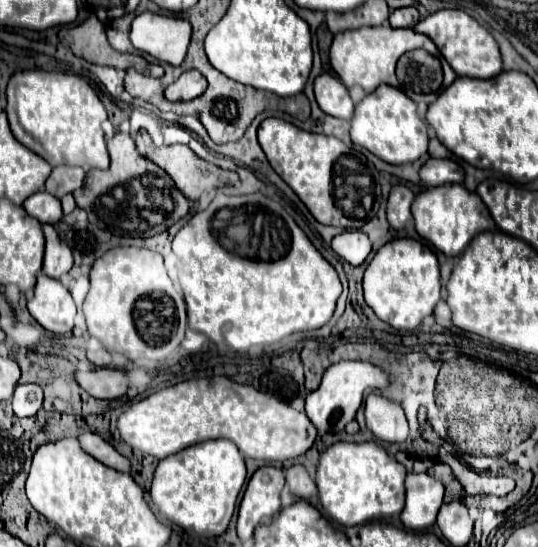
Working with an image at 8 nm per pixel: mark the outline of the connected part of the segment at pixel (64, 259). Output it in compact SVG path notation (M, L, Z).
M44 225L44 237L46 237L46 253L44 253L44 267L42 271L54 279L68 273L72 269L72 251L70 247L58 237L56 229L52 225Z

